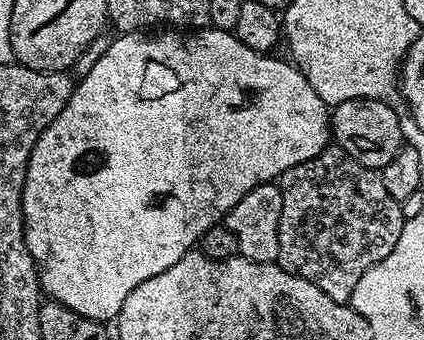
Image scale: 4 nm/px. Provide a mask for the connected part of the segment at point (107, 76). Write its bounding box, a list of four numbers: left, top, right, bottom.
[23,27,332,323]

